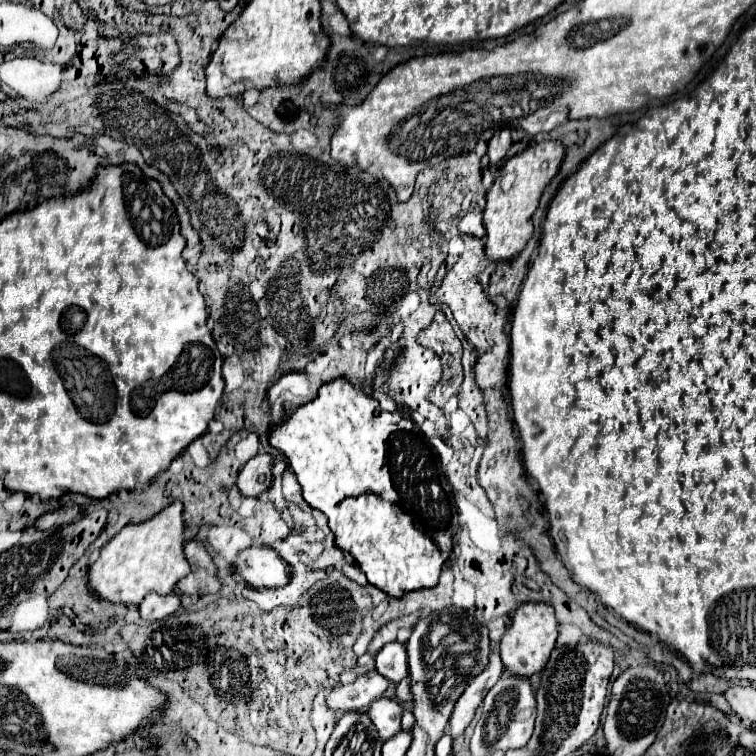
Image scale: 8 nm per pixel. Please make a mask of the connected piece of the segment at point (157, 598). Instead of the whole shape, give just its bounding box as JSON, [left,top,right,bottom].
[139,593,181,621]

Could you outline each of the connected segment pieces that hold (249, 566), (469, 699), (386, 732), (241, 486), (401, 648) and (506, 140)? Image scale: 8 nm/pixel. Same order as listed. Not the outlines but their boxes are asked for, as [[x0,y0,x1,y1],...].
[[233,547,289,589],[449,653,503,737],[367,697,403,741],[237,455,273,497],[377,641,407,683],[487,129,513,165]]

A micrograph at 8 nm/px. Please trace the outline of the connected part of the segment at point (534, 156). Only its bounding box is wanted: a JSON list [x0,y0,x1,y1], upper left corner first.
[483,141,565,261]

